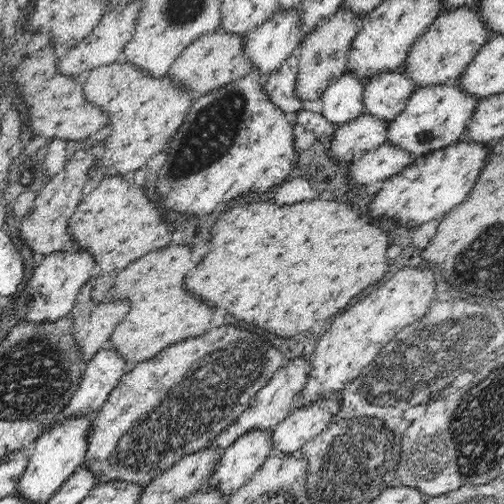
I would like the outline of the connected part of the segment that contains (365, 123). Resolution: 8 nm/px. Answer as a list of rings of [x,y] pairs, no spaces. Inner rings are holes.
[[[364,113],[354,120],[340,124],[328,145],[335,160],[352,161],[352,152],[374,150],[388,143],[388,119],[378,118],[372,113]]]

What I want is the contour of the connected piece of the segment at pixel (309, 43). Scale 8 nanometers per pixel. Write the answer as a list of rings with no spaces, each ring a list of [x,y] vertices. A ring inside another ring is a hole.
[[[341,6],[338,12],[320,21],[303,38],[302,46],[297,51],[299,57],[298,80],[296,80],[296,95],[306,100],[316,100],[348,67],[348,52],[352,42],[358,36],[365,14],[355,14],[347,6]]]

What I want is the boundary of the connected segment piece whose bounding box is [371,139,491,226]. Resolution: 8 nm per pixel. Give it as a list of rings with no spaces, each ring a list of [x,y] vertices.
[[[460,139],[444,148],[416,156],[406,168],[386,180],[371,202],[372,214],[395,218],[402,226],[420,226],[464,202],[489,161],[490,144]]]

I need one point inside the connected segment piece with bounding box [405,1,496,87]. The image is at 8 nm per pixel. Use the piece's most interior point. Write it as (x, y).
(443, 52)

